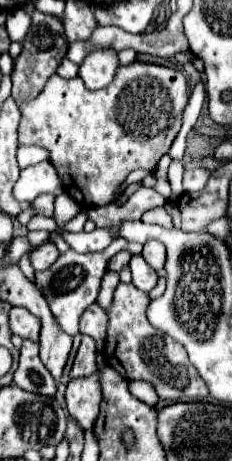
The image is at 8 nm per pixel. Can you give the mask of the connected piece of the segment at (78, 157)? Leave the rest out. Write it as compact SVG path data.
M135 59L129 65L117 69L115 79L97 91L85 87L81 77L65 79L59 75L49 77L45 89L37 99L21 105L19 123L19 145L39 145L49 151L49 161L53 163L63 189L85 207L99 207L113 201L117 187L135 169L145 169L153 173L159 159L169 151L173 139L181 129L181 113L189 99L189 85L181 71L173 67L163 67L155 63L145 63Z

